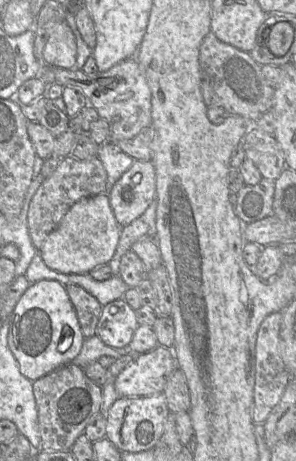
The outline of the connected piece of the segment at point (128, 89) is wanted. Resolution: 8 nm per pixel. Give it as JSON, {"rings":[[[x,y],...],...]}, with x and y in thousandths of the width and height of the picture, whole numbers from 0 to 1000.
{"rings":[[[456,124],[429,126],[355,156],[291,161],[257,148],[179,148],[186,180],[220,187],[260,187],[297,215],[297,226],[314,230],[338,256],[355,258],[372,273],[372,308],[443,302],[466,293],[483,280],[510,273],[510,195],[493,167]]]}

